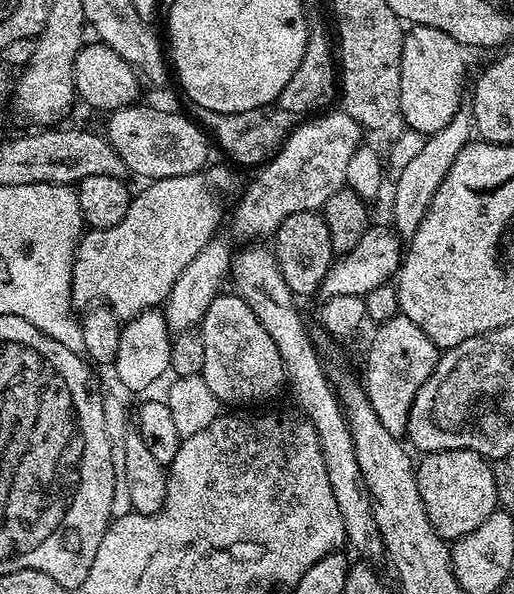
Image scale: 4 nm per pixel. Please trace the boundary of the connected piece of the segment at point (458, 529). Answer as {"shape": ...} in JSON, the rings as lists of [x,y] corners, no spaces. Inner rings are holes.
{"shape":[[[460,447],[450,451],[431,451],[420,456],[416,464],[419,497],[427,517],[442,539],[456,541],[467,533],[479,529],[493,511],[498,510],[495,477],[490,460],[478,451]]]}

